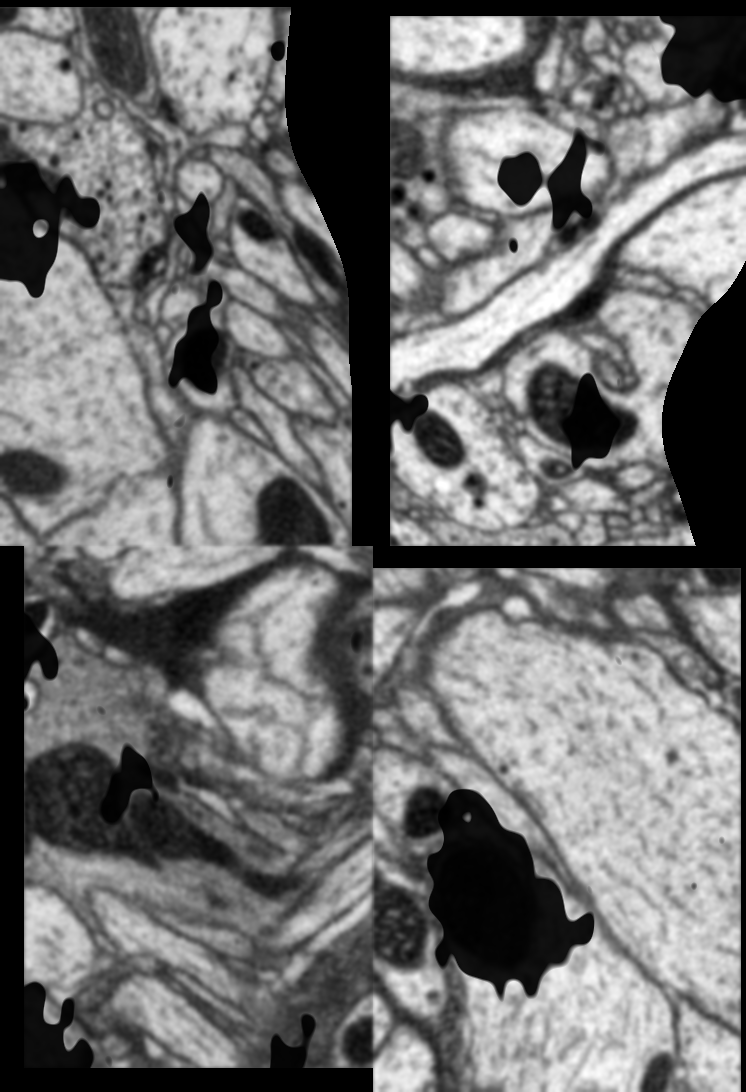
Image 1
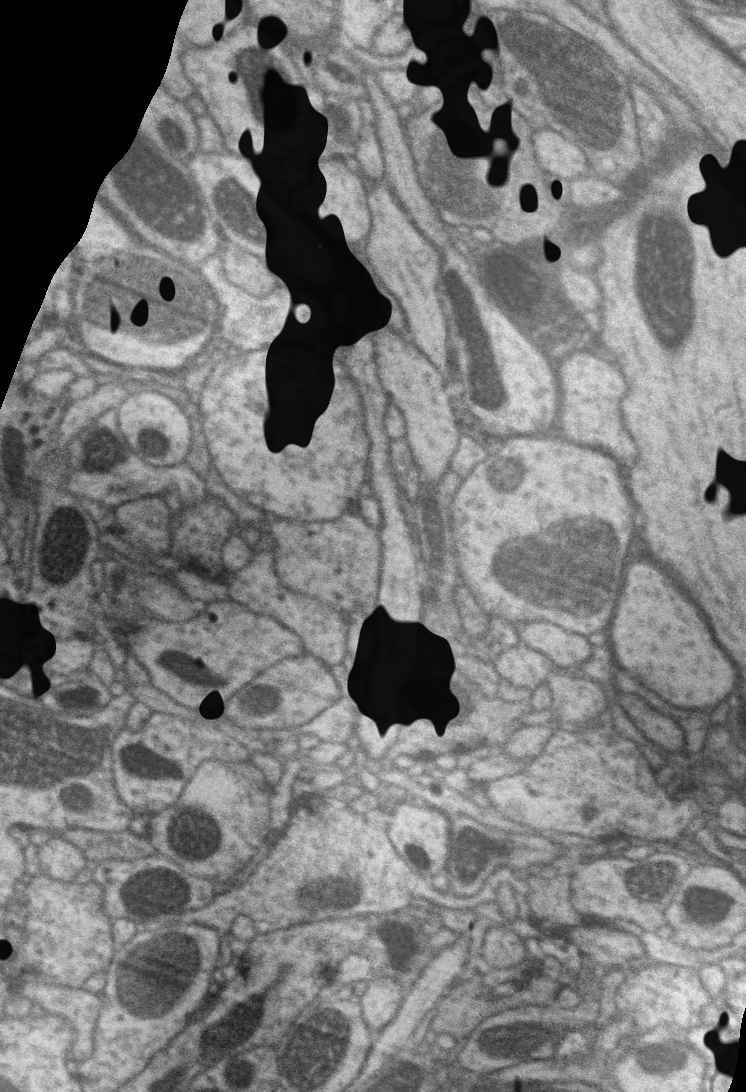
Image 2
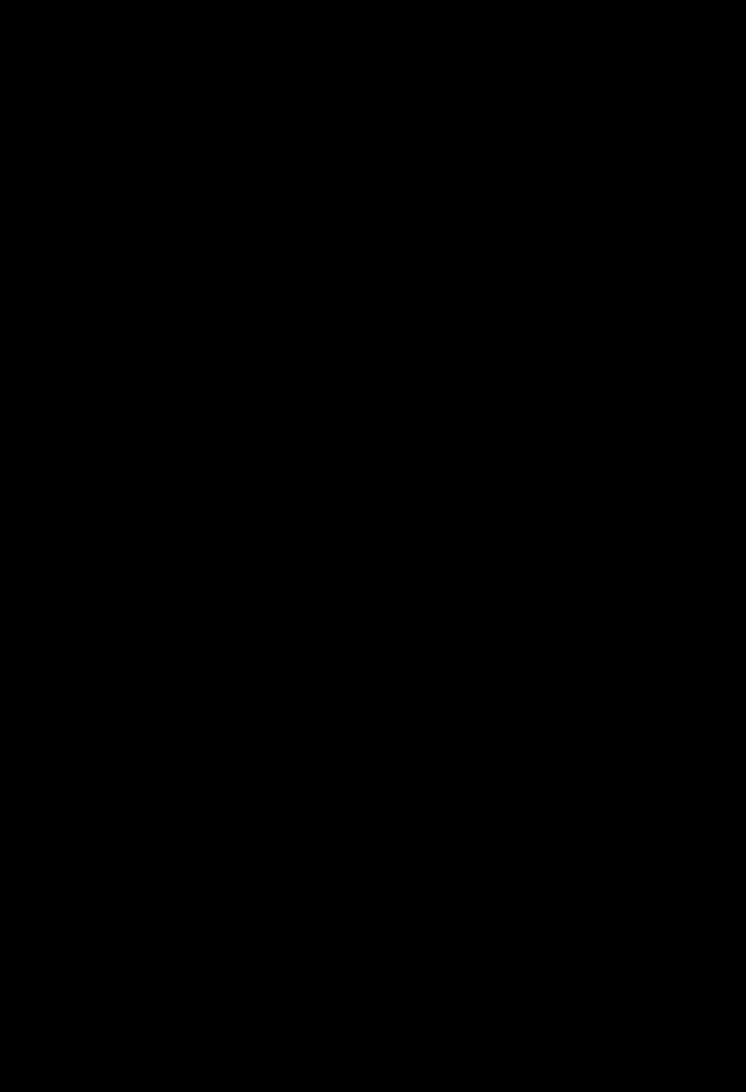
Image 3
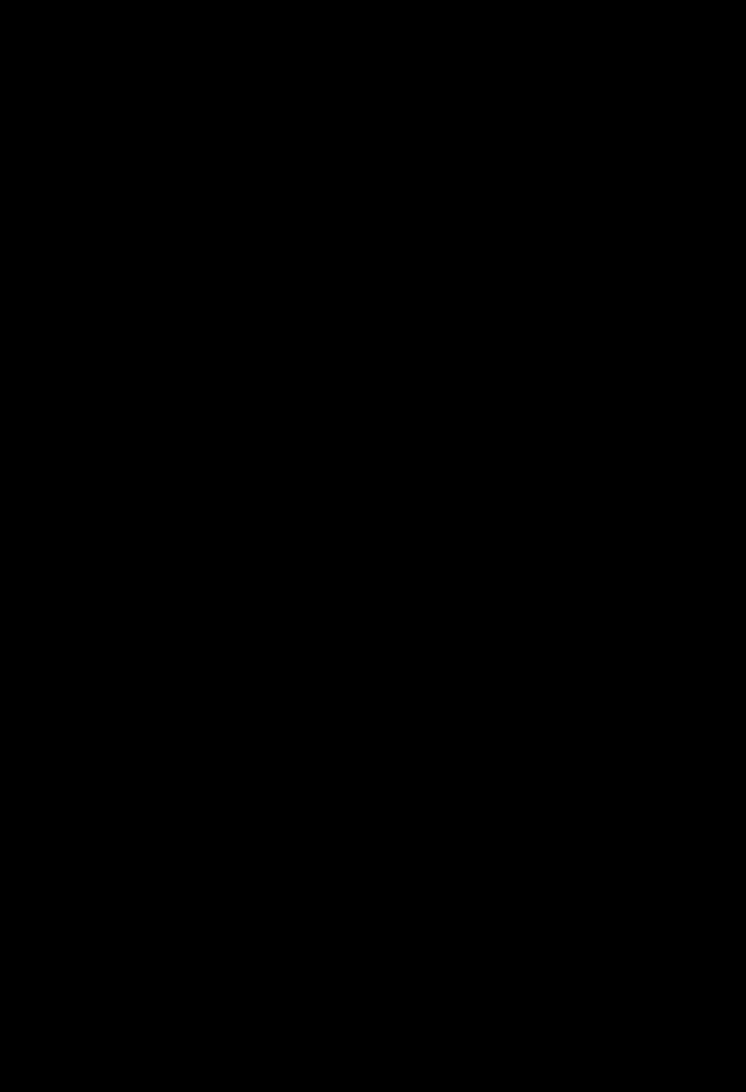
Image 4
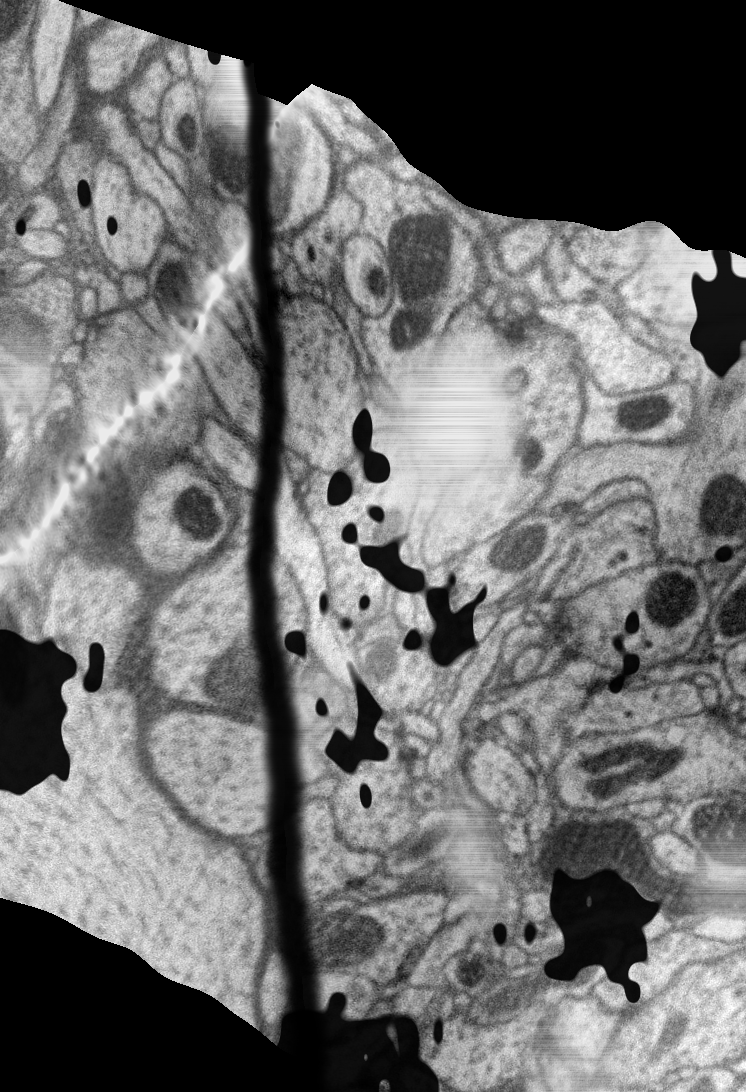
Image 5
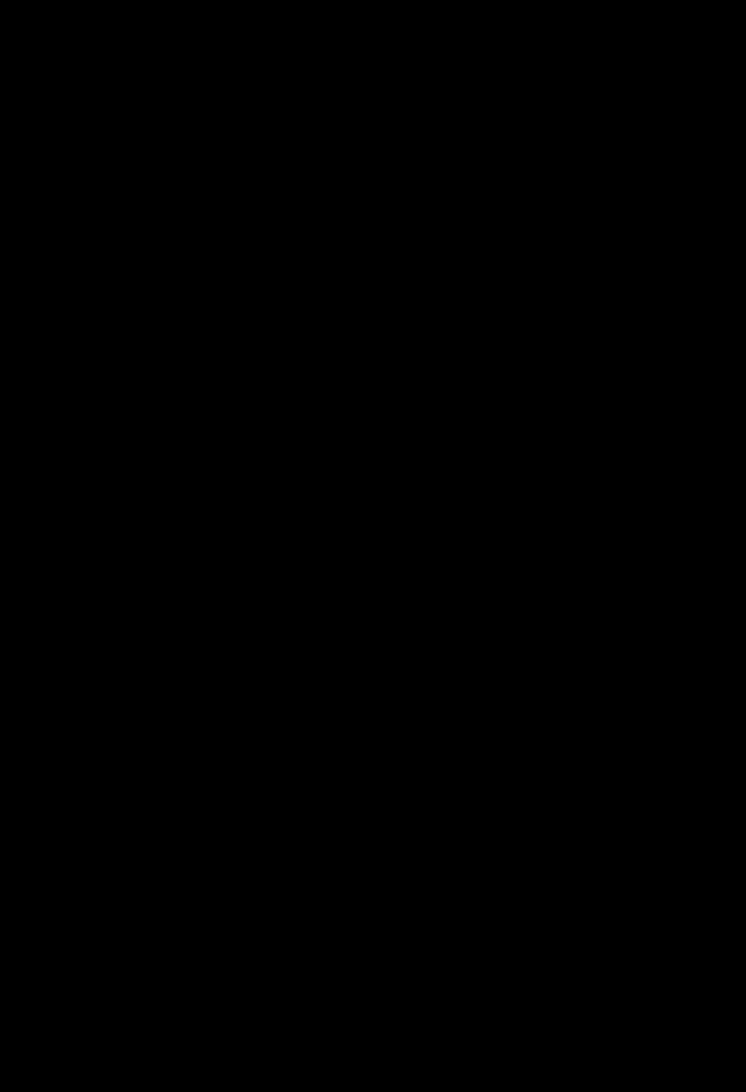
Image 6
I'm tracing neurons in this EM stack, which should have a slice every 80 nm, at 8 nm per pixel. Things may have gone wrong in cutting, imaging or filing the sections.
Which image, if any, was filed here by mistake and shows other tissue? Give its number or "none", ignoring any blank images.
1

